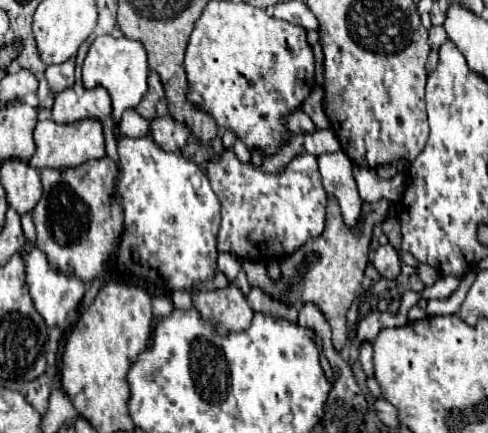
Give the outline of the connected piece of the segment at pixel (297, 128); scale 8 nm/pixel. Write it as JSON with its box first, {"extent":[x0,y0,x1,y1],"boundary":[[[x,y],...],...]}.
{"extent":[285,111,317,135],"boundary":[[[295,111],[293,115],[289,115],[287,119],[285,119],[285,125],[287,125],[287,129],[291,131],[291,133],[295,133],[295,135],[303,135],[303,133],[313,133],[317,127],[315,127],[315,123],[311,121],[311,117],[309,115],[305,115],[303,111]]]}

